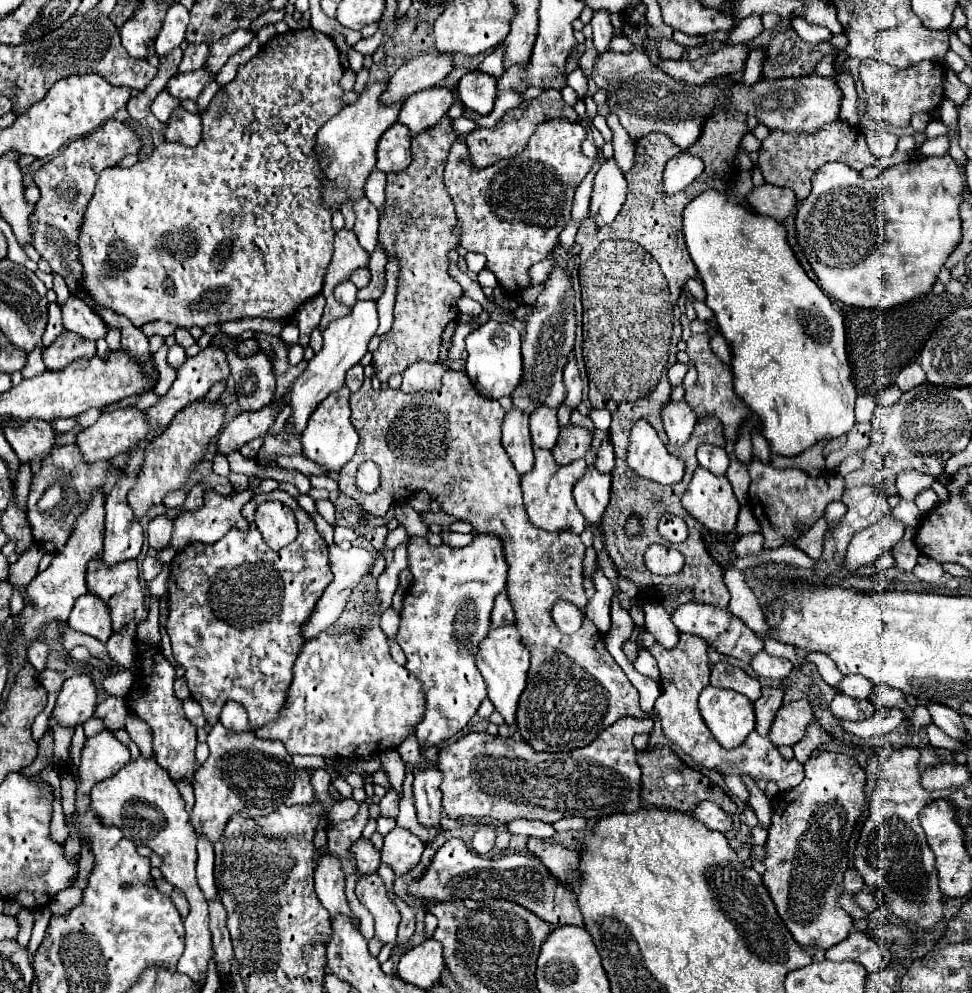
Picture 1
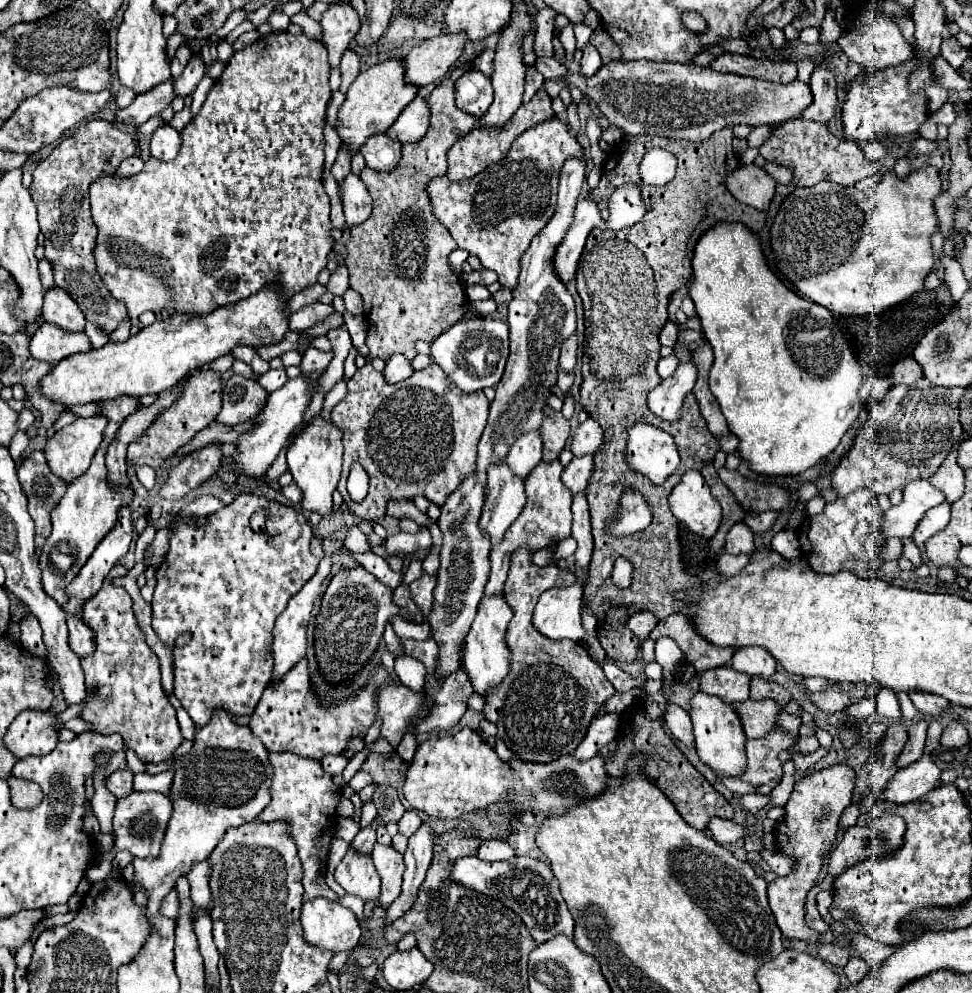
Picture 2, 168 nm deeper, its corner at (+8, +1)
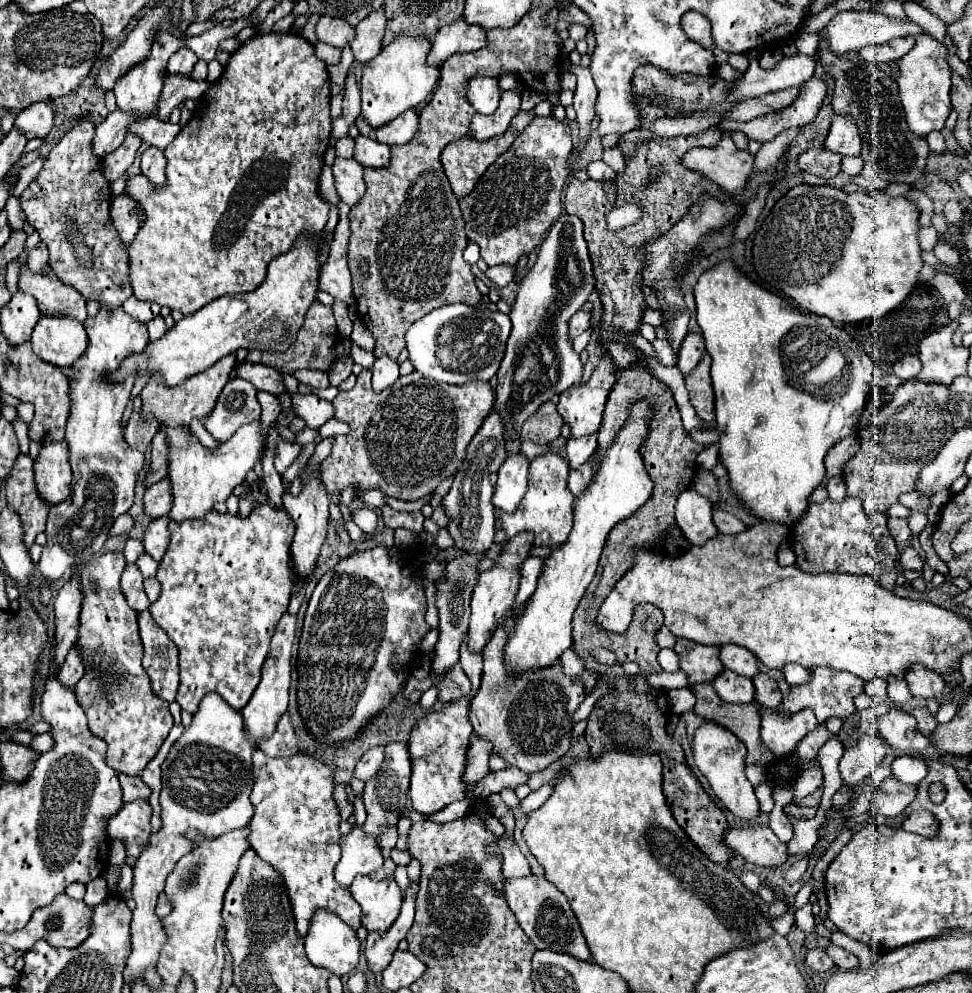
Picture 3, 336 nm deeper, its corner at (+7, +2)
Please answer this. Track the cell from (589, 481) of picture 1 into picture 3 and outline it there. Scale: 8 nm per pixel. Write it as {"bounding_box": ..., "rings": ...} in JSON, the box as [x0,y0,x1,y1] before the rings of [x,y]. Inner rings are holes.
{"bounding_box":[566,434,598,468],"rings":[[[596,434],[582,436],[582,438],[568,438],[566,454],[568,454],[570,468],[578,468],[582,466],[582,462],[590,460],[590,456],[596,452],[596,446],[598,446]]]}

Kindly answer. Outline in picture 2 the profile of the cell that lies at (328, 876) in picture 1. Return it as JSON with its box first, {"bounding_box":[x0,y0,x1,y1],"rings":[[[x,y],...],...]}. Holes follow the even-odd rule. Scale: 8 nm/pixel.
{"bounding_box":[301,897,361,953],"rings":[[[325,897],[303,903],[301,925],[305,941],[333,953],[355,947],[361,937],[361,927],[353,911],[341,903],[331,903]]]}

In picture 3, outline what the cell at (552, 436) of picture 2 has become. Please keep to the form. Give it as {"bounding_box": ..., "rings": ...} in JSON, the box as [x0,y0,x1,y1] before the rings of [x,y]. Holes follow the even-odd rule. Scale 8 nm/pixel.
{"bounding_box":[522,402,564,444],"rings":[[[554,402],[542,404],[524,424],[522,440],[532,440],[536,444],[548,444],[560,436],[564,422],[556,410]]]}

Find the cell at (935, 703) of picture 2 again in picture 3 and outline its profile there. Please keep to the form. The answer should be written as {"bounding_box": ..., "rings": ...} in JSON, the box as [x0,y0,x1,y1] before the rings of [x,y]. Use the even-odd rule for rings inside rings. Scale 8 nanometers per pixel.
{"bounding_box":[906,666,944,698],"rings":[[[912,666],[910,670],[906,670],[906,682],[914,696],[942,698],[942,688],[944,688],[942,676],[934,674],[932,670],[926,670],[924,666]]]}

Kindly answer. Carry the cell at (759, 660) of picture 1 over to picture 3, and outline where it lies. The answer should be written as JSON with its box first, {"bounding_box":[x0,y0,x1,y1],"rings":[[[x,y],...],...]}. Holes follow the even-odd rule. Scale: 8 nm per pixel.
{"bounding_box":[720,644,758,678],"rings":[[[726,644],[720,646],[720,662],[724,664],[724,668],[738,672],[740,676],[752,678],[754,674],[758,674],[758,660],[756,656],[736,644]]]}

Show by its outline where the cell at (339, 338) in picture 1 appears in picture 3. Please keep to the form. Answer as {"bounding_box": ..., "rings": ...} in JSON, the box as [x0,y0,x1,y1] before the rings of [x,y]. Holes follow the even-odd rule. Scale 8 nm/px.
{"bounding_box":[160,422,262,522],"rings":[[[262,422],[242,426],[228,442],[210,450],[200,444],[200,440],[192,434],[190,428],[174,430],[170,426],[160,426],[170,446],[166,478],[172,484],[172,508],[168,512],[168,518],[172,522],[184,522],[188,518],[204,518],[206,512],[210,512],[216,502],[226,502],[226,498],[232,494],[232,488],[242,484],[246,472],[252,470],[252,466],[260,460],[260,448],[262,448],[260,428]]]}

